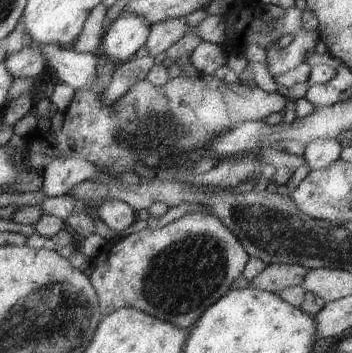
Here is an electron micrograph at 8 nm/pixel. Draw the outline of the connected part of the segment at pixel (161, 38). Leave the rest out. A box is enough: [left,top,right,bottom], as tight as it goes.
[145,17,190,57]

